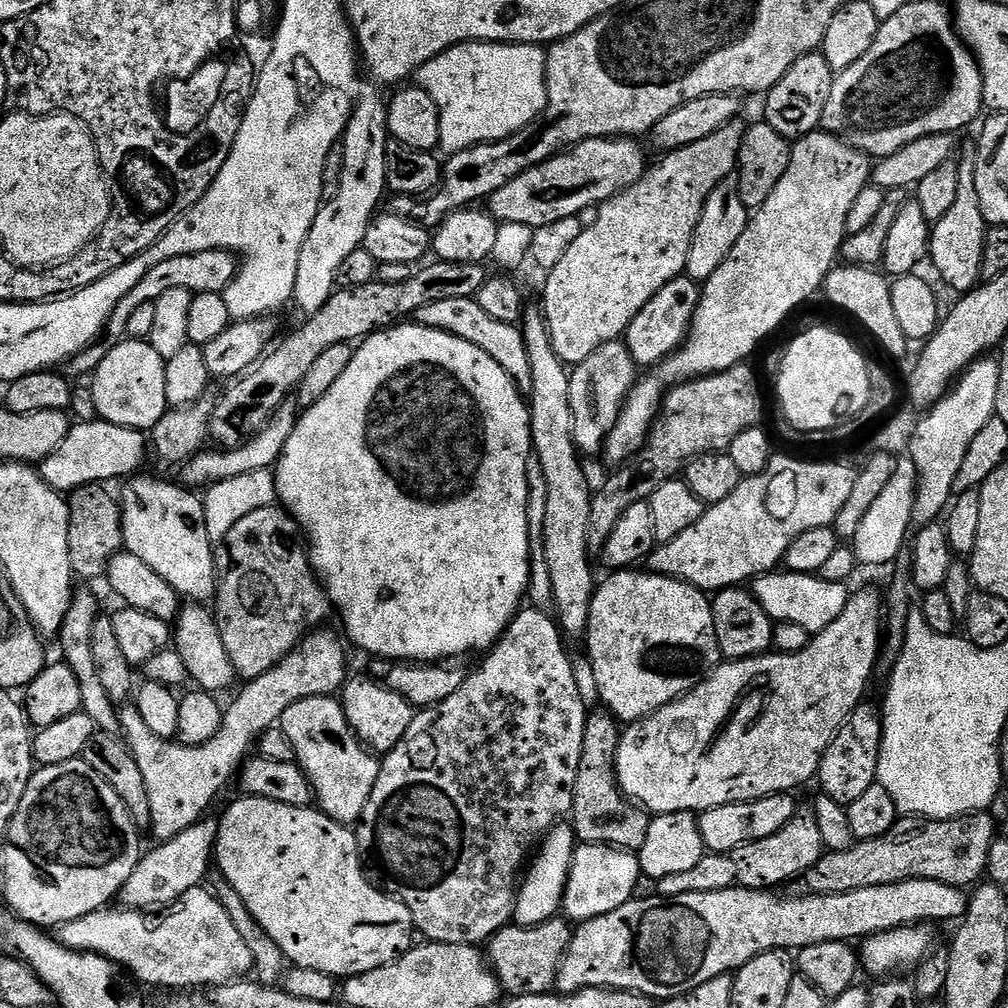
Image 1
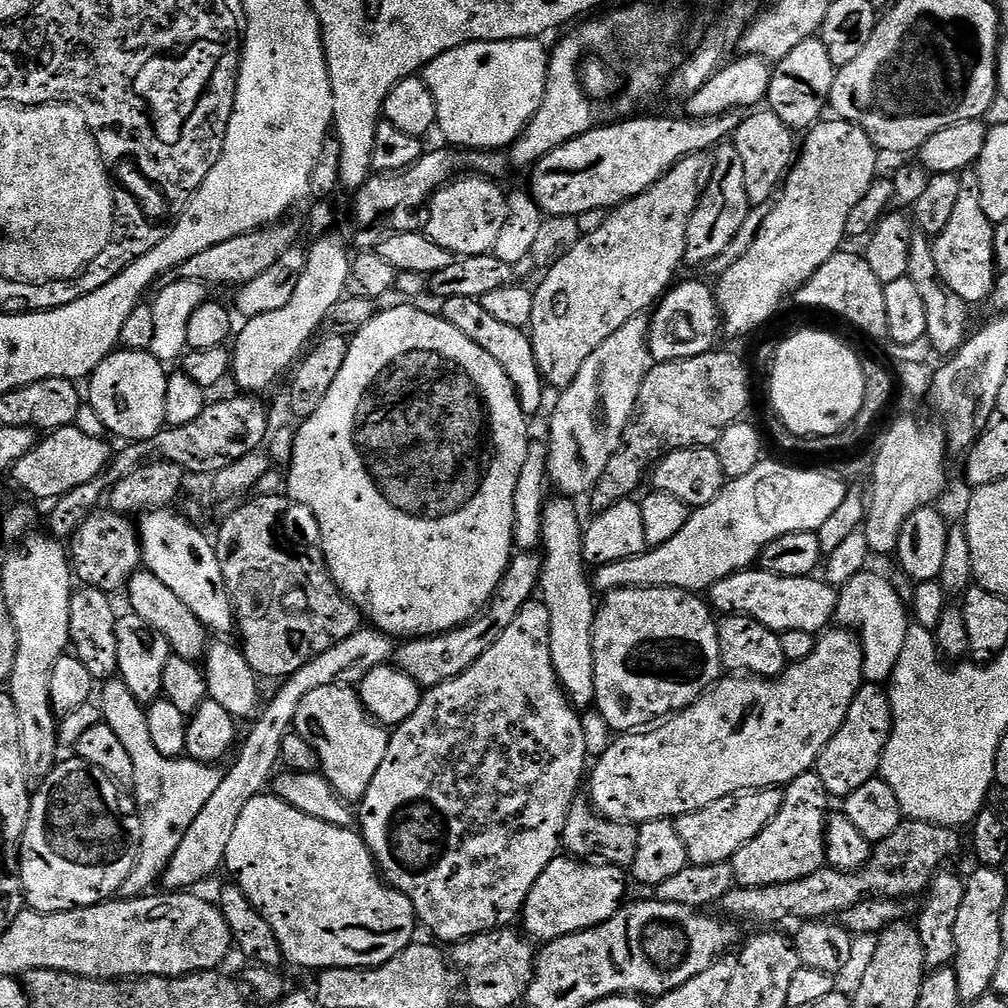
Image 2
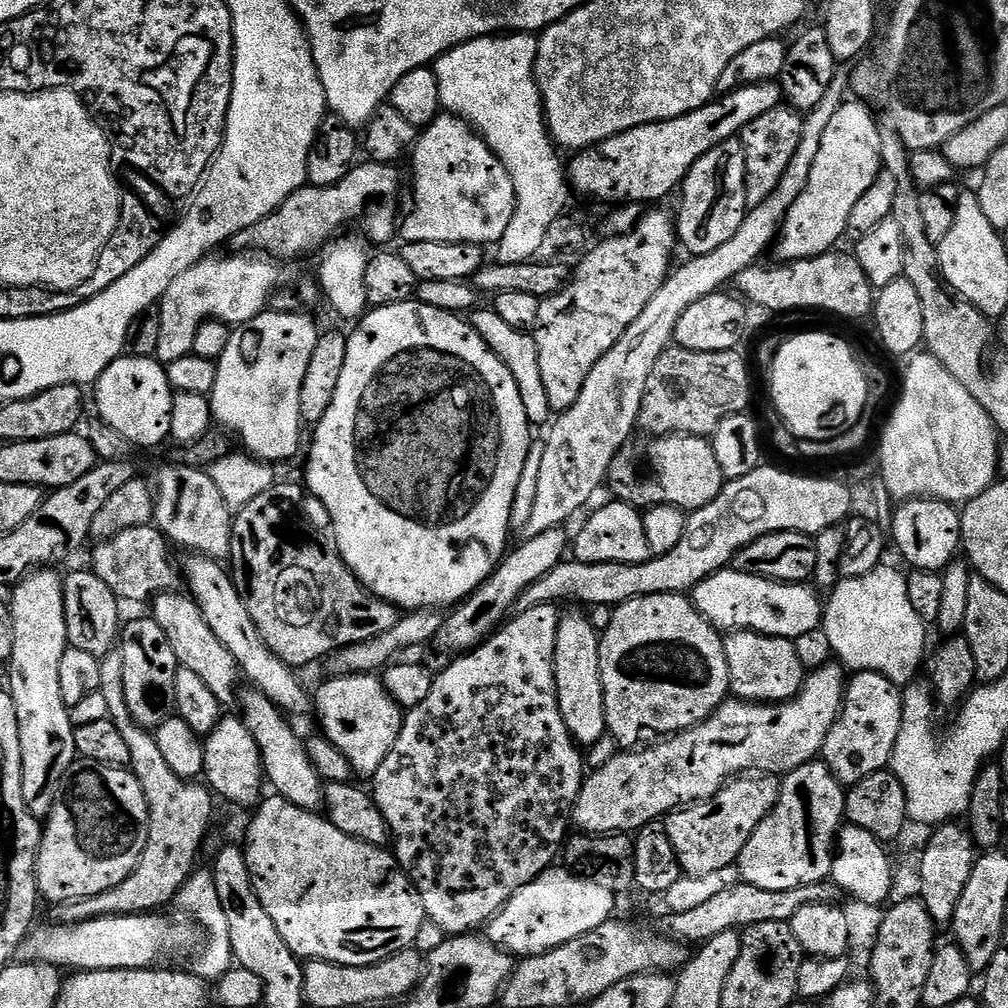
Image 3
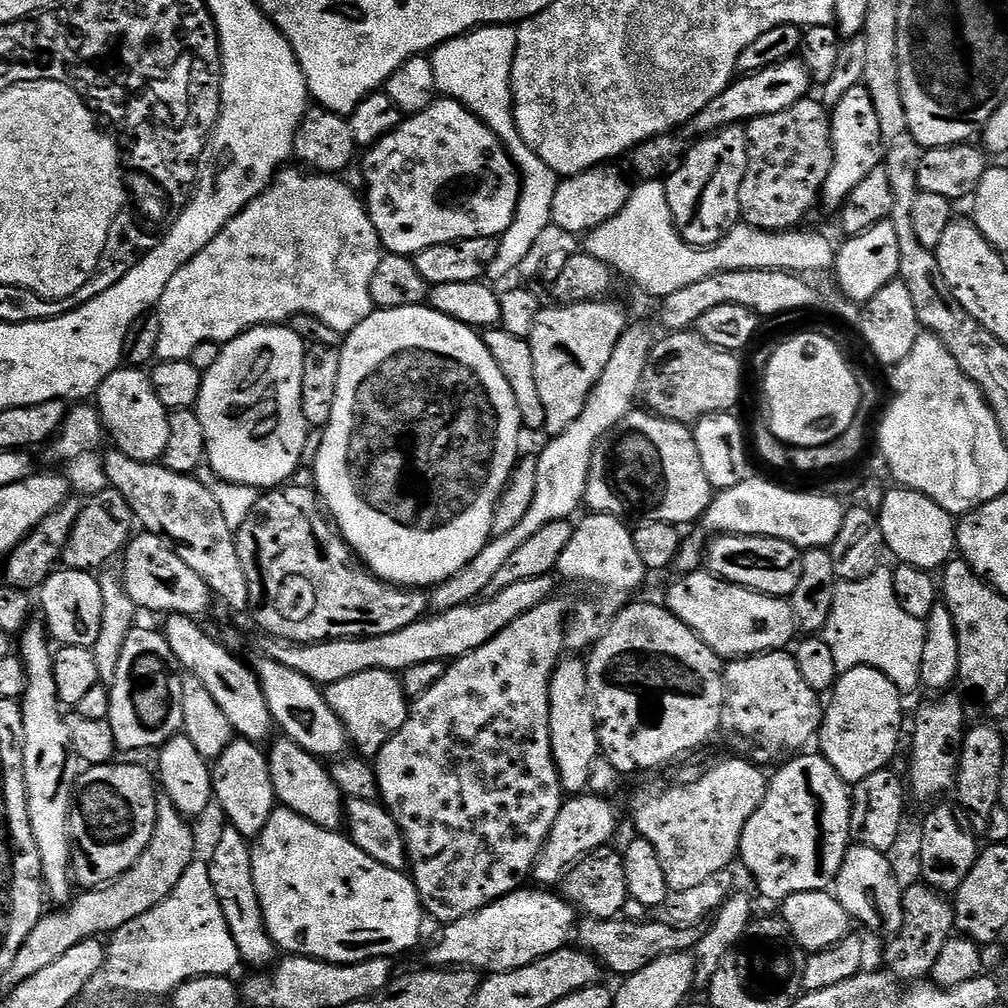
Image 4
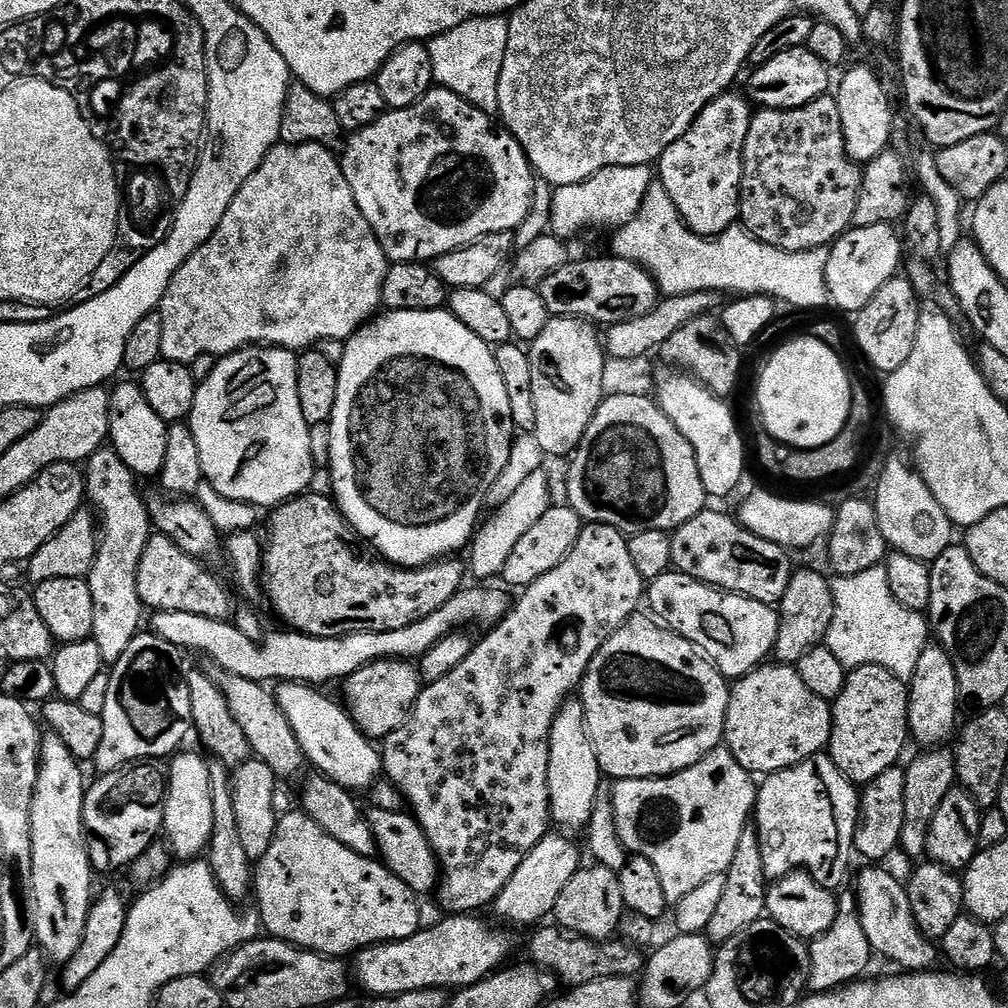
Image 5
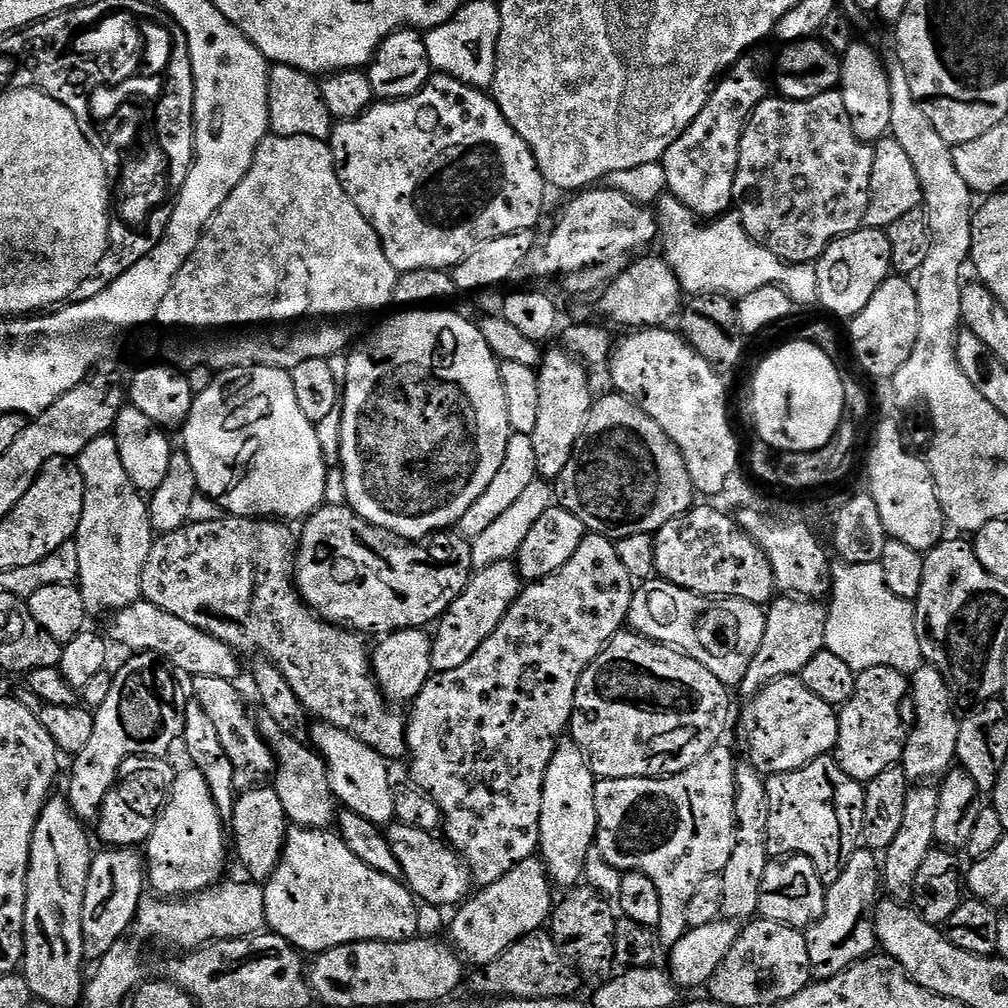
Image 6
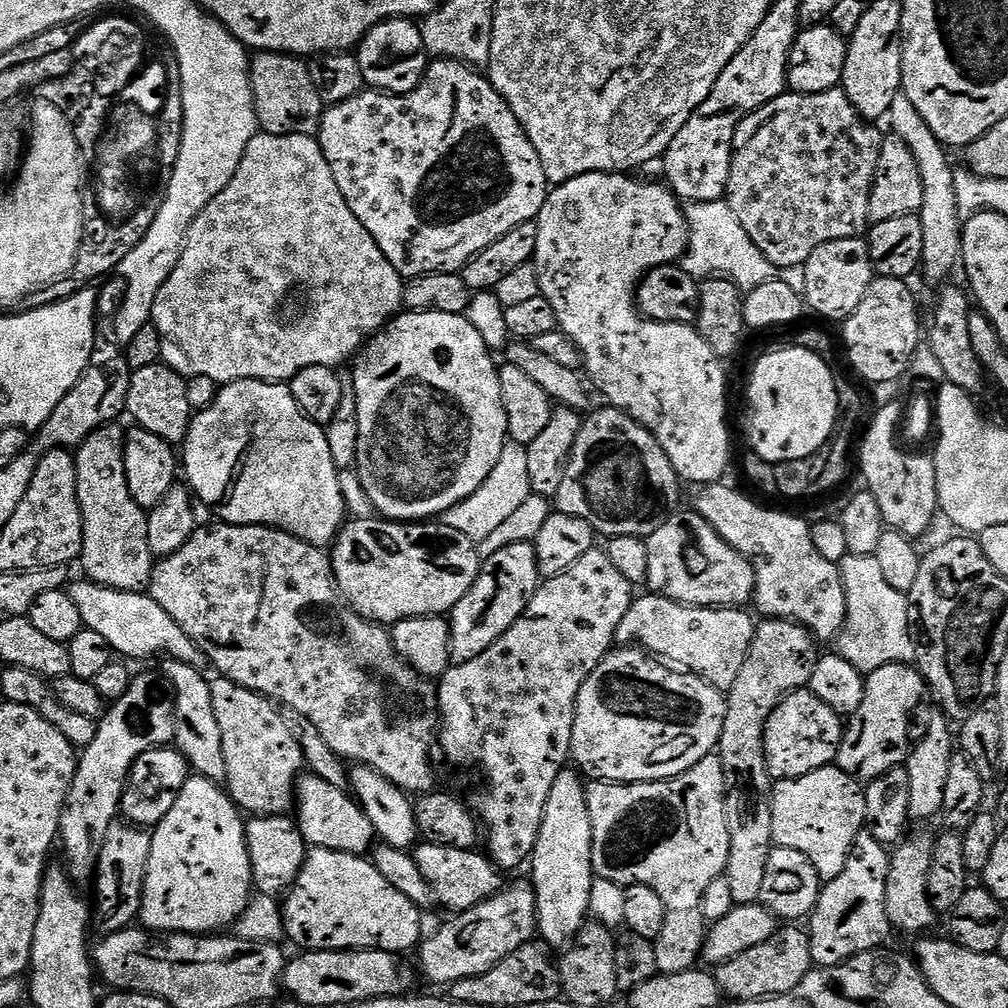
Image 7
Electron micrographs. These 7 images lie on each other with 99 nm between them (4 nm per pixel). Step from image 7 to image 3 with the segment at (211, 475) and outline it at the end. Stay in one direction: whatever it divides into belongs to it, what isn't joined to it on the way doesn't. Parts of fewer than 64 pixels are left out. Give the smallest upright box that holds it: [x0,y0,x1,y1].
[210,311,321,462]

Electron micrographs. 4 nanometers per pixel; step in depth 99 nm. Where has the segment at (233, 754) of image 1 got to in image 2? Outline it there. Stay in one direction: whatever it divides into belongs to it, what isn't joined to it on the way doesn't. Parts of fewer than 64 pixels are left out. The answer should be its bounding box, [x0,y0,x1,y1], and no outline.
[98,678,224,900]

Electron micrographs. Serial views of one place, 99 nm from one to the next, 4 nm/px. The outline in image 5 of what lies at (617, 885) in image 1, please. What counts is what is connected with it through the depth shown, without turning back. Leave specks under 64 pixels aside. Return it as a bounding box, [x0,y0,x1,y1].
[355,914,512,996]

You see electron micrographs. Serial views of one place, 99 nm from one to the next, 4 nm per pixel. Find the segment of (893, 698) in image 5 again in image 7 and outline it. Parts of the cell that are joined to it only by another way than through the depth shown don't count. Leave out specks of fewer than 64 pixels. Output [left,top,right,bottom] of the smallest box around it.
[835,664,926,782]

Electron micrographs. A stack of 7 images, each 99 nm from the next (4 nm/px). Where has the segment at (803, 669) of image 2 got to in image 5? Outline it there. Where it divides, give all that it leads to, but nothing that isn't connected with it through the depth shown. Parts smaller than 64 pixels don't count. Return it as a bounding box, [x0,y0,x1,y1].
[494,835,582,926]

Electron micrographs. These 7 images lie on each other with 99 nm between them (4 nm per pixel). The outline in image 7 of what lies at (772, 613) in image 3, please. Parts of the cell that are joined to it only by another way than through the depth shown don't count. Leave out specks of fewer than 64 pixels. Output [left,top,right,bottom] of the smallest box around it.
[616,595,756,688]

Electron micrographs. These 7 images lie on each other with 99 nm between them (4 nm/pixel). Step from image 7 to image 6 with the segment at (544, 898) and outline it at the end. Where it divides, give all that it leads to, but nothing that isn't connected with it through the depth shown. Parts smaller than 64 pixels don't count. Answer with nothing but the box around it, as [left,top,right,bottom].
[539,738,598,890]

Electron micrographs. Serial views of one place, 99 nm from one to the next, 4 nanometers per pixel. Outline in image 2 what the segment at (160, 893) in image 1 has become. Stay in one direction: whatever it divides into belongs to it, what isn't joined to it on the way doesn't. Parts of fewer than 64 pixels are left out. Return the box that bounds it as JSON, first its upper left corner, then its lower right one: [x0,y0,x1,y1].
[162,626,393,890]

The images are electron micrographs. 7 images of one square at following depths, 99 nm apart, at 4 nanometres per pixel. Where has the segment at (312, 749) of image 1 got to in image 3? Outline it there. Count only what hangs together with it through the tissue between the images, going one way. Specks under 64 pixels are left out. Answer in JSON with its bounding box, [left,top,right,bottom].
[314,674,405,777]

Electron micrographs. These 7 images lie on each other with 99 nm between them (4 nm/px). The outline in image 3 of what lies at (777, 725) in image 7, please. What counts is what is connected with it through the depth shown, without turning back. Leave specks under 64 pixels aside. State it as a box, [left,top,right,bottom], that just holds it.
[723,632,806,704]

